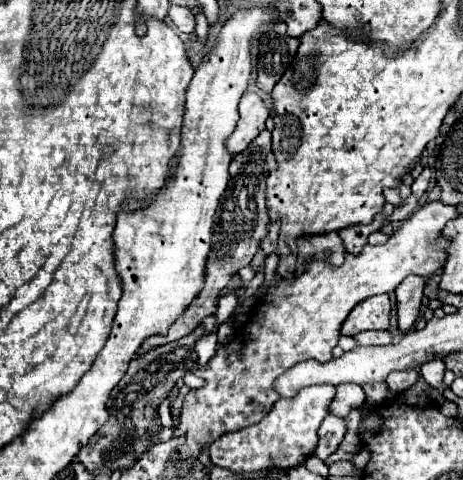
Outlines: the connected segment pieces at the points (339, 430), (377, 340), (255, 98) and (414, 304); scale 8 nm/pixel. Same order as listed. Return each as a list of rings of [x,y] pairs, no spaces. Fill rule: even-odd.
[[[328,413],[328,415],[324,417],[324,421],[322,421],[320,429],[318,429],[318,437],[320,437],[318,449],[314,451],[318,459],[326,461],[326,459],[338,449],[338,445],[342,443],[342,439],[344,439],[344,435],[346,435],[346,431],[348,431],[346,425],[348,425],[348,423],[346,423],[344,417],[336,417],[336,415],[332,415],[332,413]]]
[[[362,331],[356,333],[354,339],[358,345],[388,345],[392,341],[392,335],[388,331]]]
[[[244,93],[240,99],[240,119],[238,125],[228,137],[228,149],[232,155],[238,155],[246,145],[264,129],[264,121],[270,117],[270,109],[260,99],[258,93]]]
[[[410,277],[402,281],[402,285],[398,285],[396,289],[398,309],[396,311],[398,311],[398,331],[400,333],[410,331],[418,319],[424,285],[426,285],[426,277]]]

